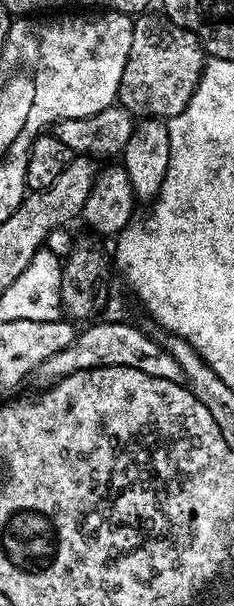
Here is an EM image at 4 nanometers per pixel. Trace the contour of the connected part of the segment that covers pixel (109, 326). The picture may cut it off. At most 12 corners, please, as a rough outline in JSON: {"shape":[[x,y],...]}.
{"shape":[[96,320],[35,370],[51,384],[99,366],[185,381],[174,356],[128,322]]}

